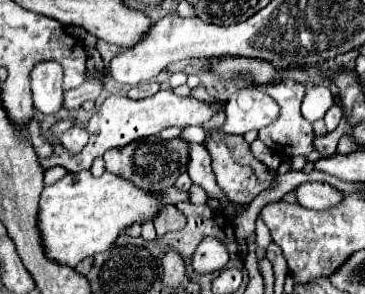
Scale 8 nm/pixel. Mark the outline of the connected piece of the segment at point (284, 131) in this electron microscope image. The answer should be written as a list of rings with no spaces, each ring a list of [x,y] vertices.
[[[284,78],[284,80],[280,80],[280,84],[266,84],[264,90],[280,106],[280,116],[270,126],[258,130],[258,140],[262,140],[276,154],[308,156],[314,150],[314,146],[312,146],[314,130],[312,130],[312,124],[308,124],[308,120],[304,120],[304,116],[300,114],[300,104],[302,104],[302,98],[304,98],[304,92],[306,92],[304,84],[290,80],[290,78]]]

